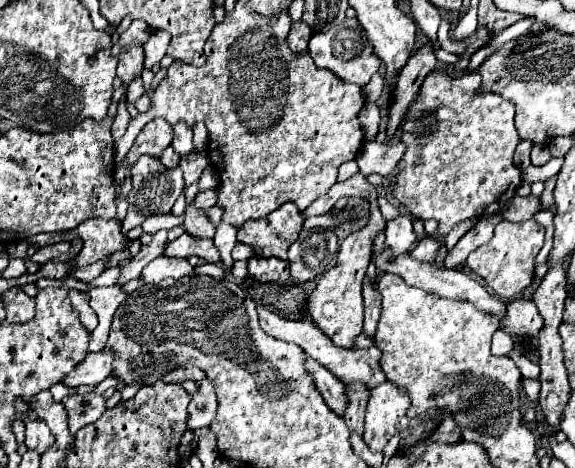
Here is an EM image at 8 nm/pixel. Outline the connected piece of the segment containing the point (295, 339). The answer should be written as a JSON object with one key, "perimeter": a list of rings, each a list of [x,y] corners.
{"perimeter":[[[258,305],[258,315],[260,315],[260,327],[264,329],[264,333],[268,333],[270,337],[300,345],[314,361],[320,361],[320,365],[324,365],[332,375],[340,377],[340,381],[344,381],[346,385],[350,385],[352,381],[360,381],[360,383],[368,385],[368,391],[372,391],[376,385],[382,385],[386,381],[384,371],[380,369],[380,355],[382,353],[376,345],[372,345],[368,349],[340,349],[338,345],[332,345],[332,341],[328,341],[328,335],[324,331],[316,329],[316,323],[282,319],[262,305]]]}

